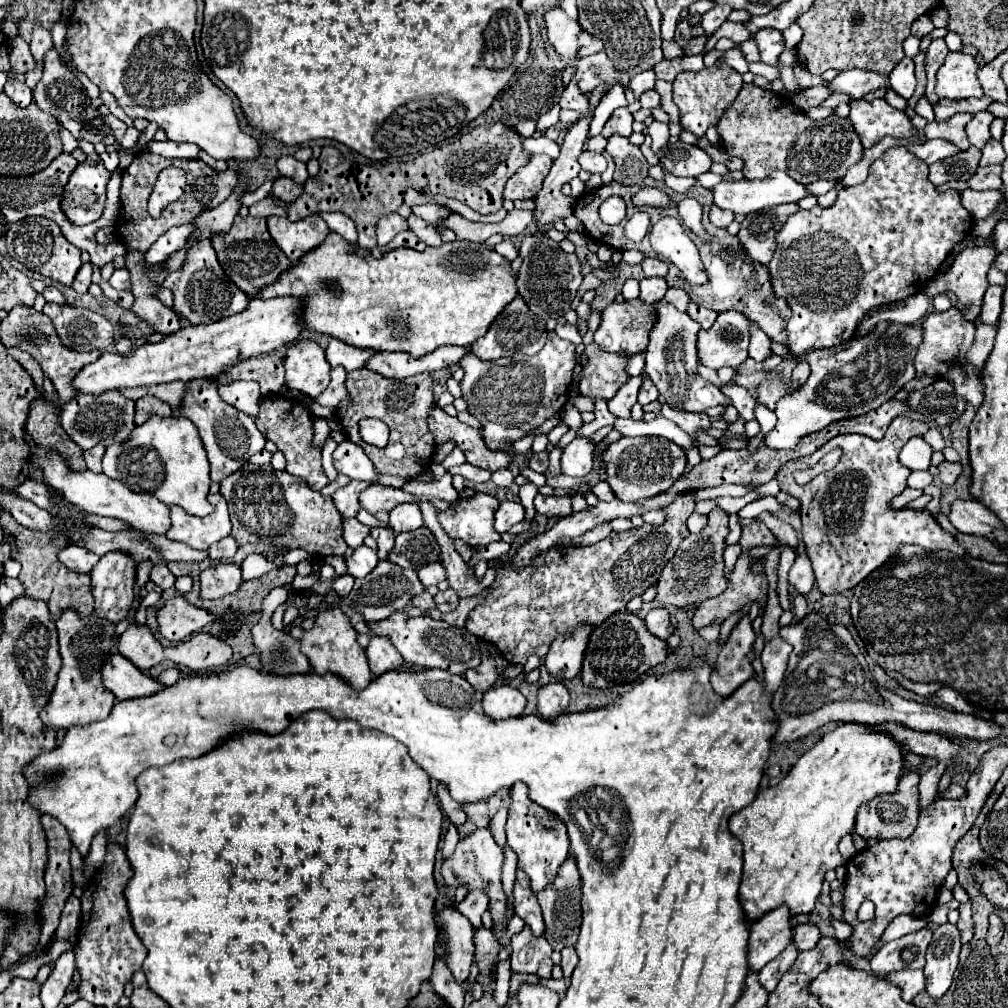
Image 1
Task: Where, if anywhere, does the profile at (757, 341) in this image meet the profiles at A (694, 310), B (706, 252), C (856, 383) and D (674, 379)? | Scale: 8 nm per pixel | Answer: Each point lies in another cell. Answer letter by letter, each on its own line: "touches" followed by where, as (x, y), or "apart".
A: apart
B: touches (762, 329)
C: apart
D: apart

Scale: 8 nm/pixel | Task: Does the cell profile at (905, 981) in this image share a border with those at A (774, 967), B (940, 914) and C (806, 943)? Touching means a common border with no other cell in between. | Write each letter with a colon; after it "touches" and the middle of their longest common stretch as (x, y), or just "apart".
A: apart
B: apart
C: apart

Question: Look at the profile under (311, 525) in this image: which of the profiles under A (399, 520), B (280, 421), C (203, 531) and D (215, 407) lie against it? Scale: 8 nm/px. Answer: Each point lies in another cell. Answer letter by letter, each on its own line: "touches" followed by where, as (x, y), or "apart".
A: apart
B: touches (302, 479)
C: touches (228, 511)
D: touches (234, 471)

